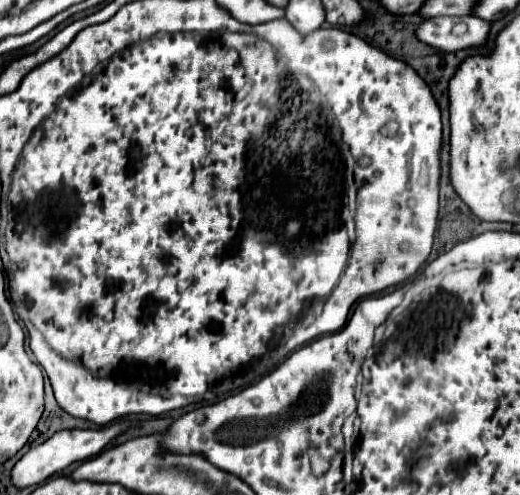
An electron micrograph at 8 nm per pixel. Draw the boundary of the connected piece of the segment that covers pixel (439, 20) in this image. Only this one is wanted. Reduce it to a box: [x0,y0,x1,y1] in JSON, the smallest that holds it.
[416,16,490,52]

